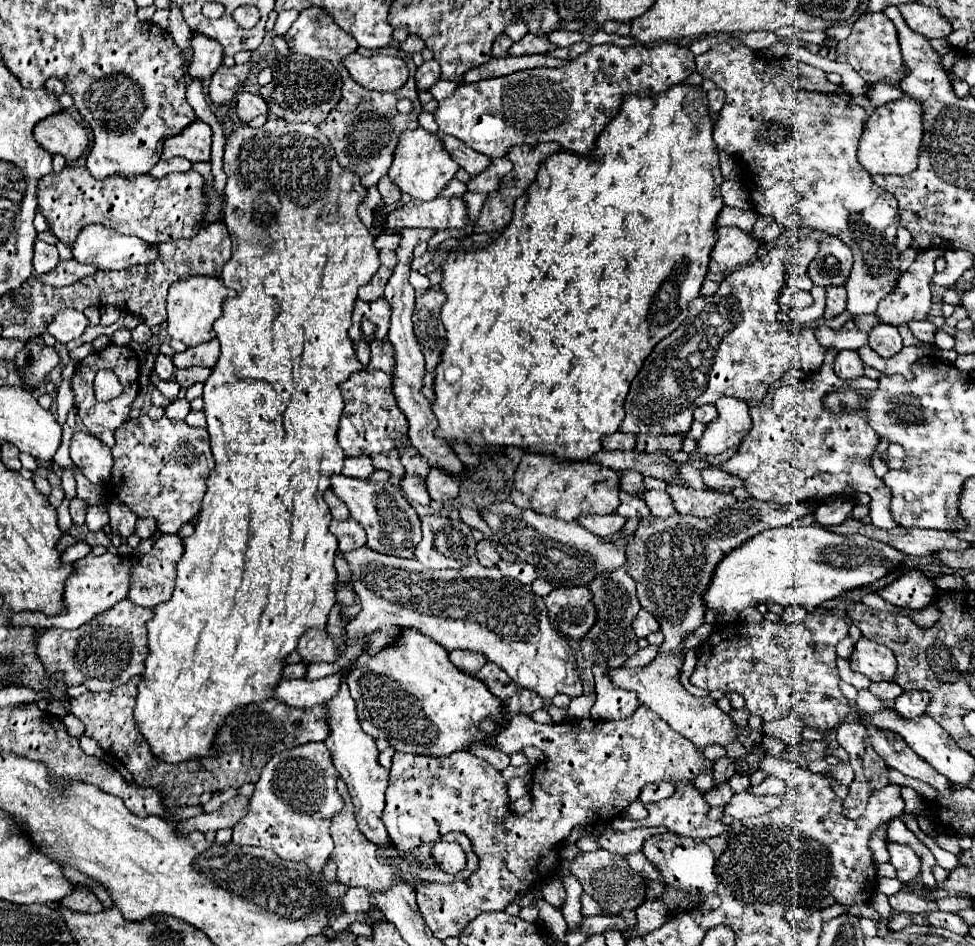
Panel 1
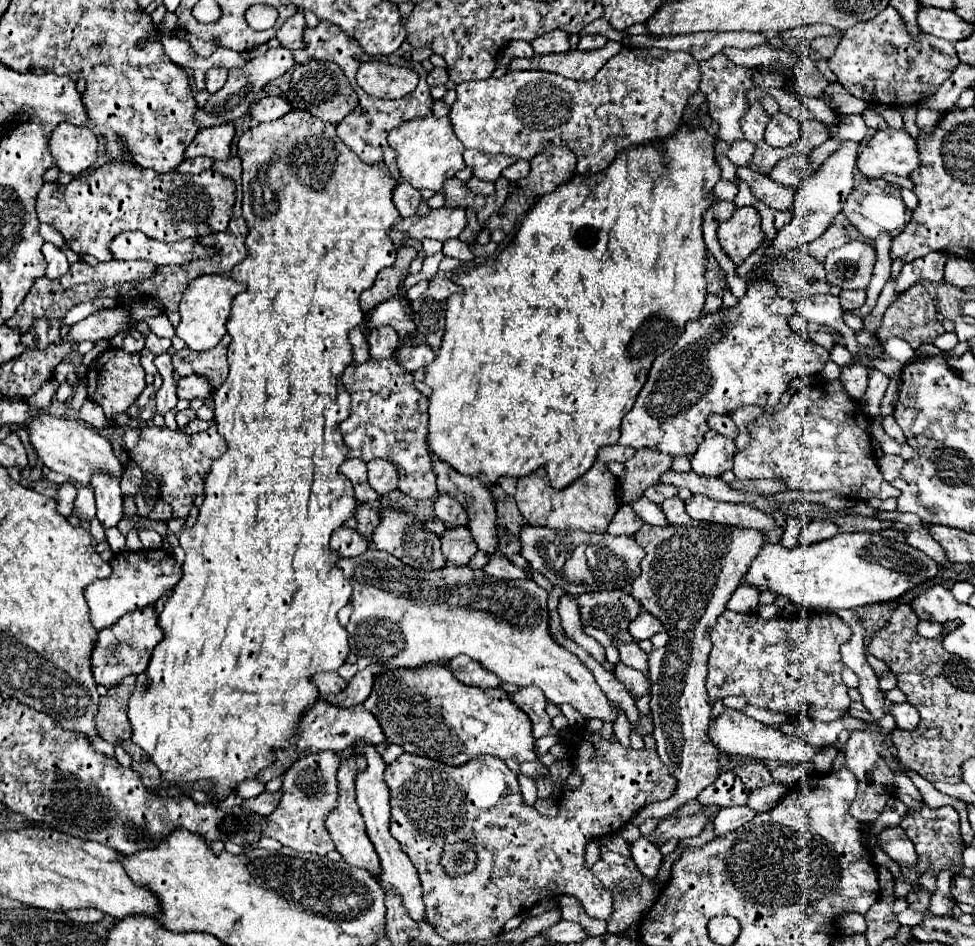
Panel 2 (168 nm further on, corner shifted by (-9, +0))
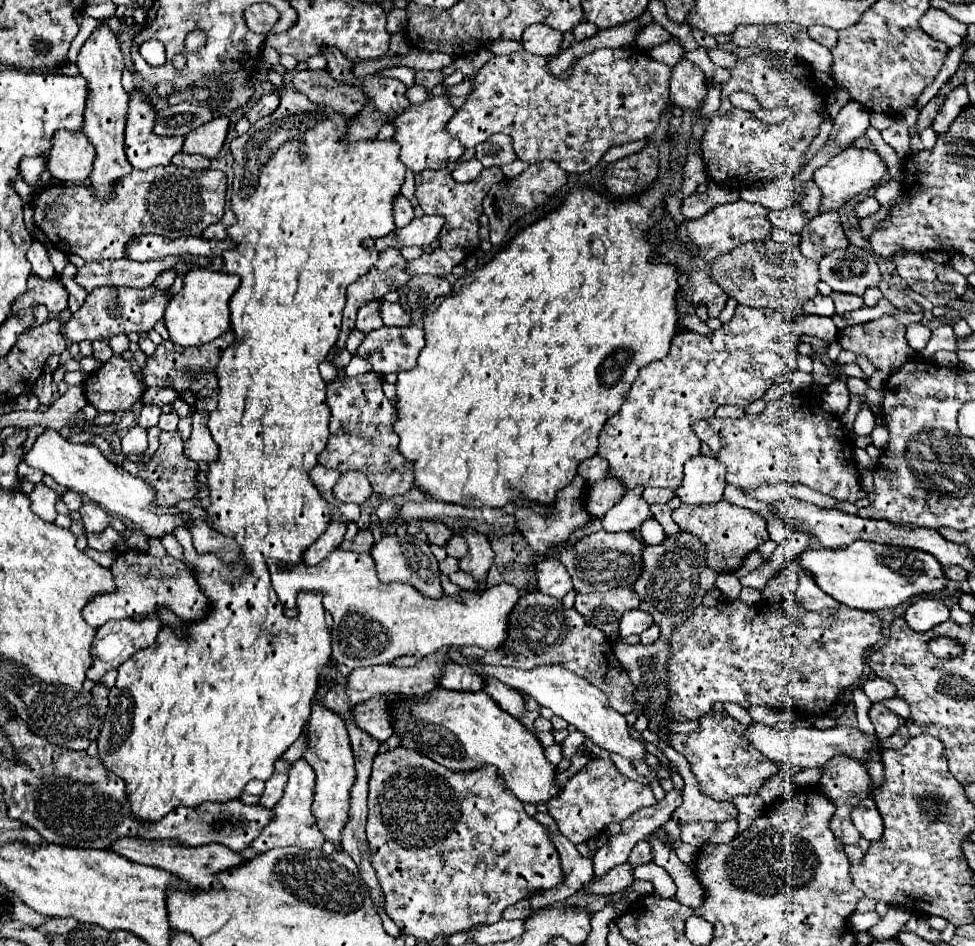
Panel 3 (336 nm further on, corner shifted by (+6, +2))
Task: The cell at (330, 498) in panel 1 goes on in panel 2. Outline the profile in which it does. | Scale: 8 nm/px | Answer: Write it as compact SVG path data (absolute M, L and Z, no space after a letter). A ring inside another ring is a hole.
M357 502L357 508L355 508L355 516L351 516L345 526L347 528L355 528L357 532L361 532L361 536L369 538L375 524L379 524L379 514L377 510L373 510L369 504L363 504L363 502Z

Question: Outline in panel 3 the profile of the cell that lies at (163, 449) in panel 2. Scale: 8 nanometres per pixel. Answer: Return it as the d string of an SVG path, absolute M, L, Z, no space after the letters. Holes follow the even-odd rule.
M194 412L192 416L192 436L184 444L184 454L194 462L214 462L218 458L218 446L206 426L208 416L204 412Z

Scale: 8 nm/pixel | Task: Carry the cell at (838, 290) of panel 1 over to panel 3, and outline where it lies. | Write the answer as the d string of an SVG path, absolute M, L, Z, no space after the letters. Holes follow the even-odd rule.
M832 292L830 294L834 304L836 304L836 312L838 314L846 314L846 312L852 312L852 310L858 310L864 306L862 298L856 298L856 296L848 296L848 294L840 292Z

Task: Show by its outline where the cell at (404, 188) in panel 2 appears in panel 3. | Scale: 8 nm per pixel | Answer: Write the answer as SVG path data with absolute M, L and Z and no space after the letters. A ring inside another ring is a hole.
M398 196L398 200L396 200L396 206L394 206L394 218L396 218L396 226L398 226L398 228L410 224L412 218L414 218L412 206L410 206L410 202L408 202L404 196Z

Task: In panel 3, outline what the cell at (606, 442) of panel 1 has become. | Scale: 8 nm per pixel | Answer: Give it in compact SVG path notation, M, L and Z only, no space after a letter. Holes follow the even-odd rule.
M592 456L592 458L588 458L588 460L584 460L584 462L580 464L578 474L580 474L588 484L594 484L594 482L598 482L598 480L602 480L602 478L606 476L606 472L608 472L608 466L606 466L606 464L608 464L608 462L604 462L604 458Z

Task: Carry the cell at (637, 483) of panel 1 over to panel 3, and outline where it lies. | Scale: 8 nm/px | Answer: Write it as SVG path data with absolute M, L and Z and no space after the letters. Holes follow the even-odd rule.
M647 487L642 496L648 500L648 504L666 504L674 496L674 491L669 488Z

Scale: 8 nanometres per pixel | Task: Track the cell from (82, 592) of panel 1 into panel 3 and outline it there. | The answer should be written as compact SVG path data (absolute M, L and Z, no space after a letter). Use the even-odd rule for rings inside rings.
M126 550L116 558L116 562L112 564L110 570L116 576L116 586L118 586L116 592L96 596L94 602L88 602L88 606L84 606L84 610L82 610L84 620L94 628L100 628L102 624L106 624L110 620L138 618L142 614L156 616L162 606L166 610L174 612L184 624L190 624L190 622L204 620L212 608L210 600L200 590L196 578L190 574L186 564L174 560L172 556L154 558L144 552Z

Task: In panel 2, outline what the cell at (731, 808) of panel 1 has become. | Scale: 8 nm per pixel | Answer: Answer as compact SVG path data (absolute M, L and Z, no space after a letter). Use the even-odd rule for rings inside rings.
M749 804L743 806L729 806L729 808L721 808L719 814L715 816L715 834L717 836L725 836L727 832L733 832L737 828L741 828L743 824L751 822L757 816L755 810L749 808Z

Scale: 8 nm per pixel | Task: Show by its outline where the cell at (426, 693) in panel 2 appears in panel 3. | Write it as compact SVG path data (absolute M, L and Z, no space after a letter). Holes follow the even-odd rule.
M438 686L426 696L396 694L394 698L390 714L396 736L404 740L404 748L422 752L454 772L494 766L496 774L506 782L506 788L524 804L546 804L560 794L556 786L556 766L546 760L538 736L504 712L486 692L460 694Z

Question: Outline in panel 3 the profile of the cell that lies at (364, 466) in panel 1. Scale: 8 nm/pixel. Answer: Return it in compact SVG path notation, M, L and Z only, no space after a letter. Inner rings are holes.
M316 464L312 470L310 470L310 480L312 484L320 490L320 492L326 492L326 490L332 490L334 484L338 482L340 474L336 474L336 470L328 470L320 464Z

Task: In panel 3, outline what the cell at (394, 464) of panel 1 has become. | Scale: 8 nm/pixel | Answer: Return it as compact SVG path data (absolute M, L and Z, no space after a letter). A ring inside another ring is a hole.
M350 470L348 474L340 476L332 492L340 502L364 504L372 494L372 486L368 486L368 478L364 478L364 474L356 474L354 470Z

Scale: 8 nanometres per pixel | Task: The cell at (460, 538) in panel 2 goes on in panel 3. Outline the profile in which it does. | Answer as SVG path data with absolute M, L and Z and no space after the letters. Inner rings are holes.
M454 536L450 542L448 542L448 546L446 546L446 554L448 556L454 556L454 558L464 558L466 554L468 554L468 544L466 544L466 540L464 538L460 538L460 536Z

